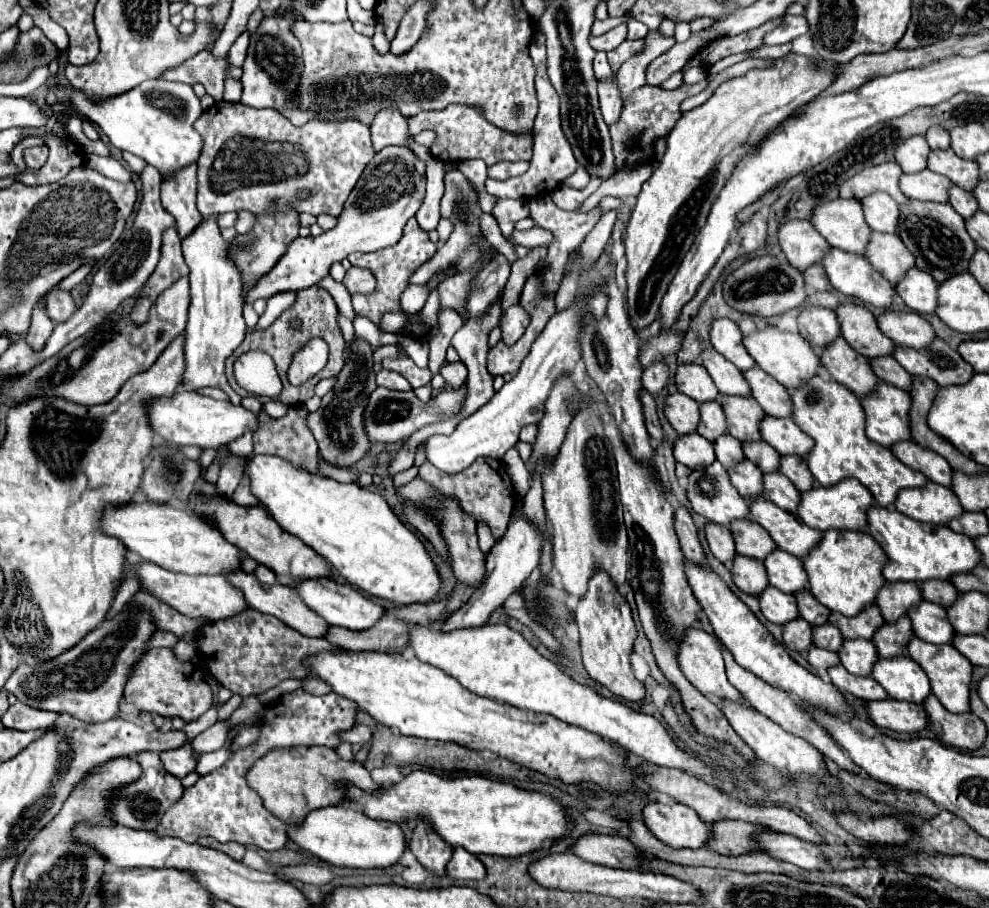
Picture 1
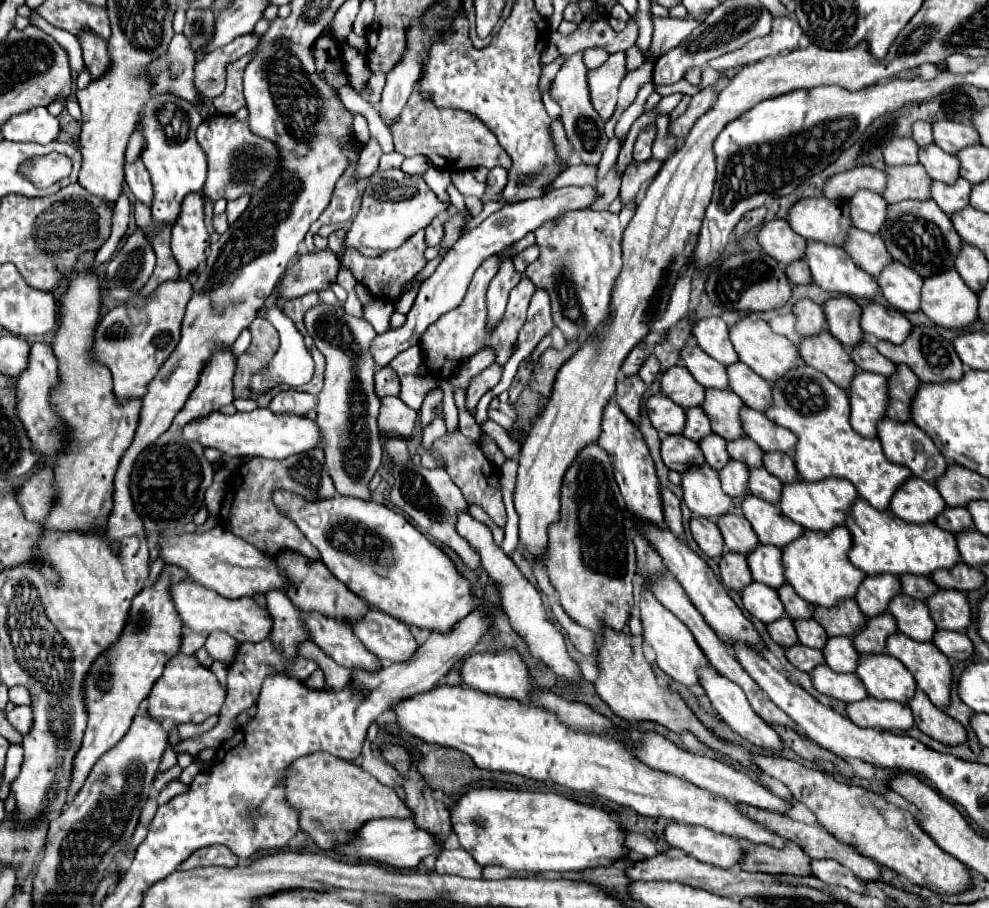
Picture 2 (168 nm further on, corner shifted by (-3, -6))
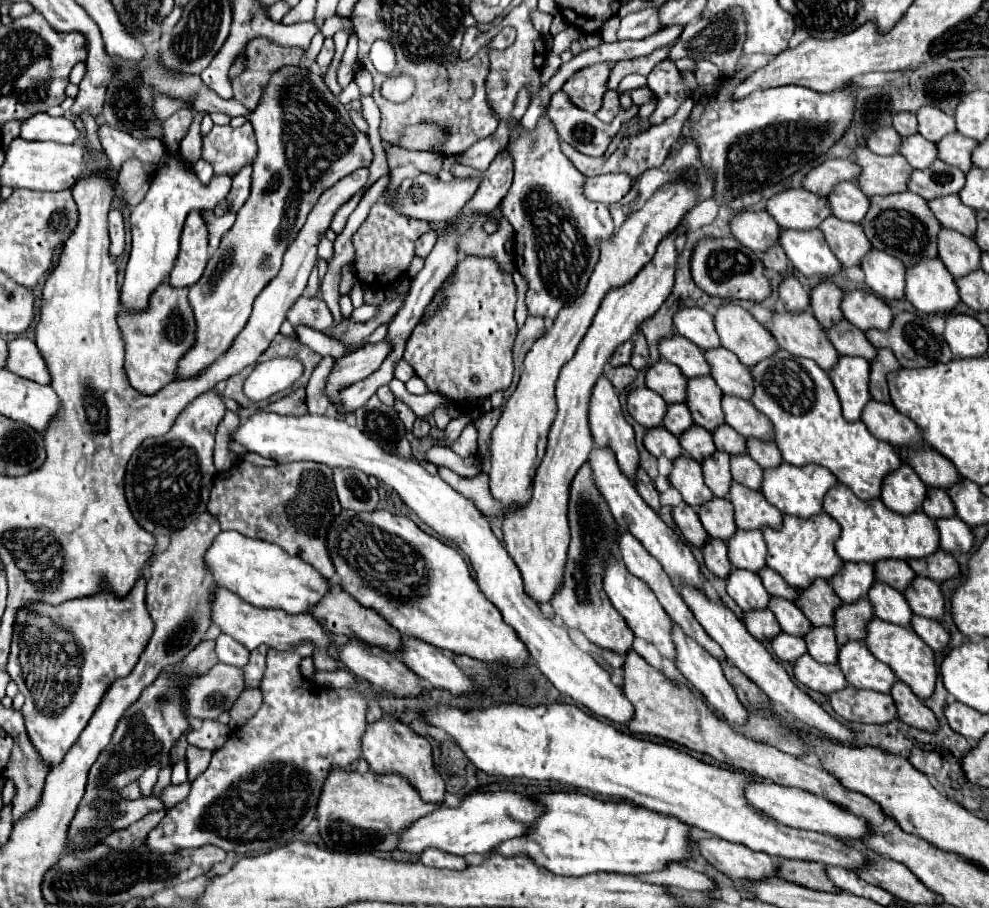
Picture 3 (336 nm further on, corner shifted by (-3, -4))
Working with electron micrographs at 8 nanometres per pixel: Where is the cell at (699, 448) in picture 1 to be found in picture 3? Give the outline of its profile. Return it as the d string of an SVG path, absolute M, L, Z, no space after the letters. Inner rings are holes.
M650 428L644 436L644 446L656 458L666 456L670 460L676 460L684 454L684 448L680 446L680 440L674 434L670 434L666 428Z

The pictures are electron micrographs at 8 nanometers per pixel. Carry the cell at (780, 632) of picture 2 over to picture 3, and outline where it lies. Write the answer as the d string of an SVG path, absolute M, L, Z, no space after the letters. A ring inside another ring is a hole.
M754 610L754 612L746 612L744 614L744 624L748 628L748 632L754 638L762 638L762 640L772 640L776 638L776 634L782 632L776 616L770 610Z

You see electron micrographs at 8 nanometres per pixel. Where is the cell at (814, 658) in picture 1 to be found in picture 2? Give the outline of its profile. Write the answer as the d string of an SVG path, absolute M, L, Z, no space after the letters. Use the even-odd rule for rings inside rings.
M794 644L792 648L788 648L788 650L786 650L786 658L788 658L788 662L790 662L794 668L804 670L804 672L810 672L814 666L818 666L818 664L824 662L820 650L808 648L808 646L804 646L804 644Z

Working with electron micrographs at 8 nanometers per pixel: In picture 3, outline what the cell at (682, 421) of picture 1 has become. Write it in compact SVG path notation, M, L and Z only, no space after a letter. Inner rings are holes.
M636 388L628 394L628 412L644 428L658 428L666 416L668 404L650 388Z

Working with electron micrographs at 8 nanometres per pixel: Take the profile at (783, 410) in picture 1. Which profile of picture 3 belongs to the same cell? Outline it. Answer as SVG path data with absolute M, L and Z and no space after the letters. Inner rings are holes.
M714 348L704 354L712 366L712 376L724 394L744 400L752 398L754 378L750 374L750 368L742 366L736 354L732 354L726 348Z

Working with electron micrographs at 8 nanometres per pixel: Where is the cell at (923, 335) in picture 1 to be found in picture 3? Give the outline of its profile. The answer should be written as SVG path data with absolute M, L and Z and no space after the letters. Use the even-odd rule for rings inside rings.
M854 290L848 292L842 300L842 312L848 322L852 322L860 330L888 330L892 326L894 314L888 304L884 304L882 298Z

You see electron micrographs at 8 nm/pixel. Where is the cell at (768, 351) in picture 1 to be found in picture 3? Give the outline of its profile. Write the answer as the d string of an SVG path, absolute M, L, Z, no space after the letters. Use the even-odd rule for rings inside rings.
M738 304L720 306L714 314L714 322L722 346L734 352L748 368L780 350L772 332Z

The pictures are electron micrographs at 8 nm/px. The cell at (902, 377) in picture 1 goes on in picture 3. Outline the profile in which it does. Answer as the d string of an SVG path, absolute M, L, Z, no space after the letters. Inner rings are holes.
M846 320L838 322L838 326L828 332L828 338L842 356L862 356L872 362L878 354L878 350L866 340L866 334L856 326L850 326Z

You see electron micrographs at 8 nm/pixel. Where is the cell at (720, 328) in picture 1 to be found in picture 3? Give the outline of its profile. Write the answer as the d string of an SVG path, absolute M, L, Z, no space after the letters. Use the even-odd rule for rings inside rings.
M682 308L674 314L674 328L702 350L720 348L720 338L714 326L714 316L702 308Z

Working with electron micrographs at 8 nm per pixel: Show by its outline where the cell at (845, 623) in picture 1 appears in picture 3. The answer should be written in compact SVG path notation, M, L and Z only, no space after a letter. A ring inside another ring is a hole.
M818 580L800 592L796 604L814 626L834 626L834 610L842 606L842 600L836 596L828 582Z

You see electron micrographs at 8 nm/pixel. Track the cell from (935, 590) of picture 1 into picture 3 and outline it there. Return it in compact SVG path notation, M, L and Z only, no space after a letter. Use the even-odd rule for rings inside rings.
M878 562L878 566L874 568L878 570L878 580L898 592L904 592L906 586L910 586L916 578L914 570L906 562Z

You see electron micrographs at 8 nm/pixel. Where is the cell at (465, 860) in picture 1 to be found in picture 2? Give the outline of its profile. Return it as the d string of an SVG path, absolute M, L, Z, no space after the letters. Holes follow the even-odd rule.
M456 848L456 850L442 850L436 856L436 872L462 878L480 878L482 866L476 864L476 860L464 848Z

